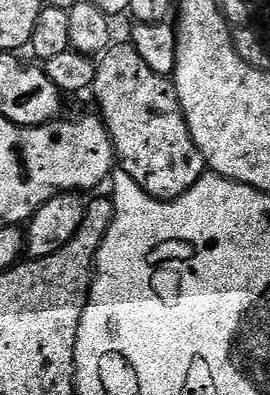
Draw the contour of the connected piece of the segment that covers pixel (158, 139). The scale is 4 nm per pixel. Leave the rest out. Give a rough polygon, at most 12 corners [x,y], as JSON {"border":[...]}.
{"border":[[130,42],[107,48],[93,96],[150,199],[205,174],[174,82]]}

